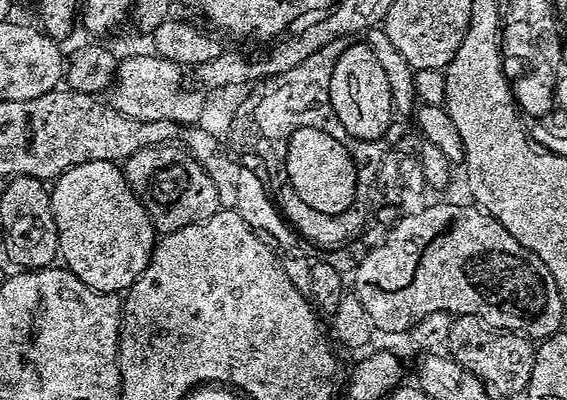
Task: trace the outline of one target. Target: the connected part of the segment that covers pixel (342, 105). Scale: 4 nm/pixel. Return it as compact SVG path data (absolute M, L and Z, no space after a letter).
M364 42L350 43L349 48L343 50L339 62L335 62L329 97L339 122L343 122L347 134L357 140L381 140L385 136L387 126L394 123L395 111L386 71L379 66L375 54Z

